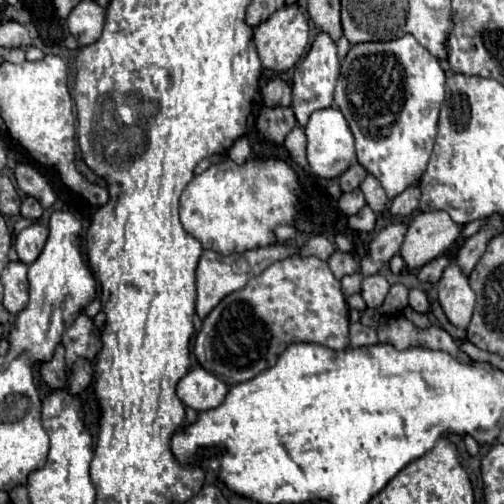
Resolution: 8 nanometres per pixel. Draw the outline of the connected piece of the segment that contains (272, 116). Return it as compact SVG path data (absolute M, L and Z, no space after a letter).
M264 107L258 117L258 131L274 143L282 143L288 131L294 127L296 127L296 119L290 107L276 107L276 109Z

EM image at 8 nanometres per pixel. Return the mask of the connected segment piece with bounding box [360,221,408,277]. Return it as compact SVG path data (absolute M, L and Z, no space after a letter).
M392 221L386 225L372 241L370 245L370 255L362 259L362 277L370 277L378 273L378 269L390 261L392 255L396 255L402 247L404 235L406 235L408 223L404 221Z

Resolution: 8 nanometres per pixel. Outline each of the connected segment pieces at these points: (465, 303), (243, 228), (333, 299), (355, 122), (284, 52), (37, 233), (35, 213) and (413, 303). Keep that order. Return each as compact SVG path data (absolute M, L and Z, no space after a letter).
M456 259L442 271L438 283L438 301L452 325L466 329L474 311L474 291L468 285L468 277L456 265Z
M226 157L220 163L210 165L196 175L180 195L180 221L188 235L198 239L204 249L216 249L216 253L244 253L248 249L268 247L276 243L274 229L278 225L292 225L298 213L300 183L294 169L276 157L248 157L242 165Z
M294 255L272 263L264 273L252 277L244 289L224 297L204 319L194 341L194 355L206 371L220 377L226 385L236 385L250 381L264 369L272 367L290 343L318 343L332 351L346 349L350 345L348 323L348 305L342 295L340 281L332 275L328 263L318 257Z
M410 33L392 41L354 45L342 59L334 103L354 133L360 165L382 183L388 199L420 183L438 131L444 81L446 75L438 59Z
M298 3L282 5L276 13L272 13L272 17L268 17L268 21L260 23L254 29L254 39L264 69L288 71L292 65L298 63L308 45L308 15Z
M34 223L26 229L22 229L16 235L16 243L14 243L14 249L16 249L20 261L26 263L26 265L36 261L36 257L40 255L46 239L48 239L48 227L40 225L40 223Z
M26 197L24 201L22 201L22 207L20 207L20 213L22 213L22 217L26 217L26 219L40 219L42 217L42 205L38 203L38 199L34 199L34 197Z
M410 289L410 303L408 305L418 313L428 313L428 307L430 307L426 293L420 289Z

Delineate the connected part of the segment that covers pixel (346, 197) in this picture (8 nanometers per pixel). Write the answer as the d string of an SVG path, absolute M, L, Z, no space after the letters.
M354 189L350 193L342 193L340 201L338 201L338 207L346 213L346 215L356 215L362 207L364 207L364 195L360 189Z

